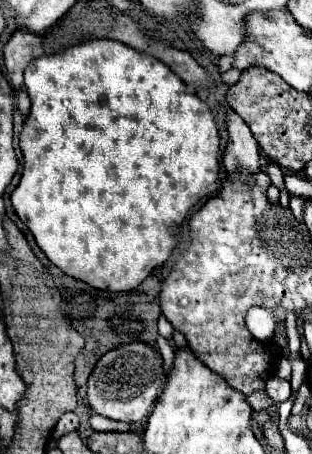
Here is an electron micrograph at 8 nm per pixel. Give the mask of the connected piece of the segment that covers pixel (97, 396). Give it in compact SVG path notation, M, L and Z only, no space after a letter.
M131 343L107 351L95 365L87 383L87 401L91 409L115 421L137 423L157 401L159 387L163 387L163 367L159 353L145 343Z

